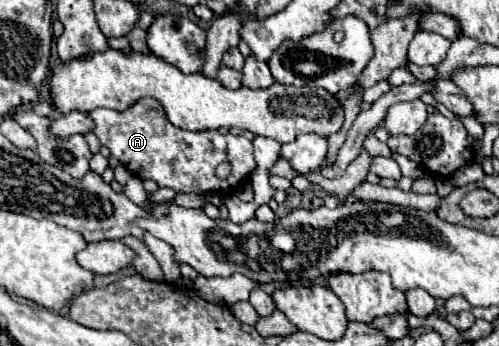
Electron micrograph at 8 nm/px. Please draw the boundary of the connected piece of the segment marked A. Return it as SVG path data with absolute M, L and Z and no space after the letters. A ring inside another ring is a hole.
M149 98L137 102L125 112L95 108L89 112L89 116L95 120L95 136L111 150L111 156L115 156L133 176L141 180L151 178L161 188L169 186L177 192L199 194L221 190L221 194L229 194L241 182L245 182L249 172L255 168L253 144L245 136L221 134L219 130L181 130L173 126L165 118L161 106ZM225 160L229 160L233 166L233 182L223 182L215 176L215 168Z

